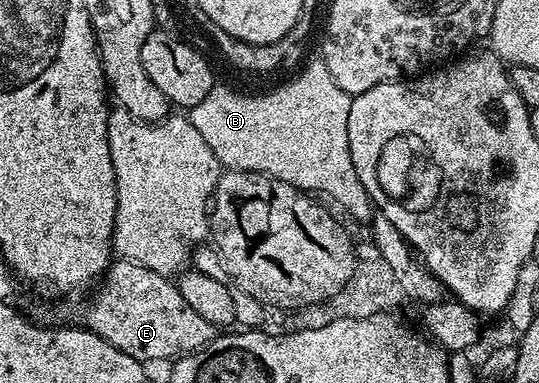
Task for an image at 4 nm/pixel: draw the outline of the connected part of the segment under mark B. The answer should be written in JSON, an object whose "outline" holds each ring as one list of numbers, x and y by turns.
{"outline":[[314,58,294,80,262,96,244,96,221,82,214,83,207,98,188,109,187,115,222,169,262,172,302,192,331,194,357,222,363,222,374,215,375,205,351,162,347,142,350,99,331,78,325,61]]}

